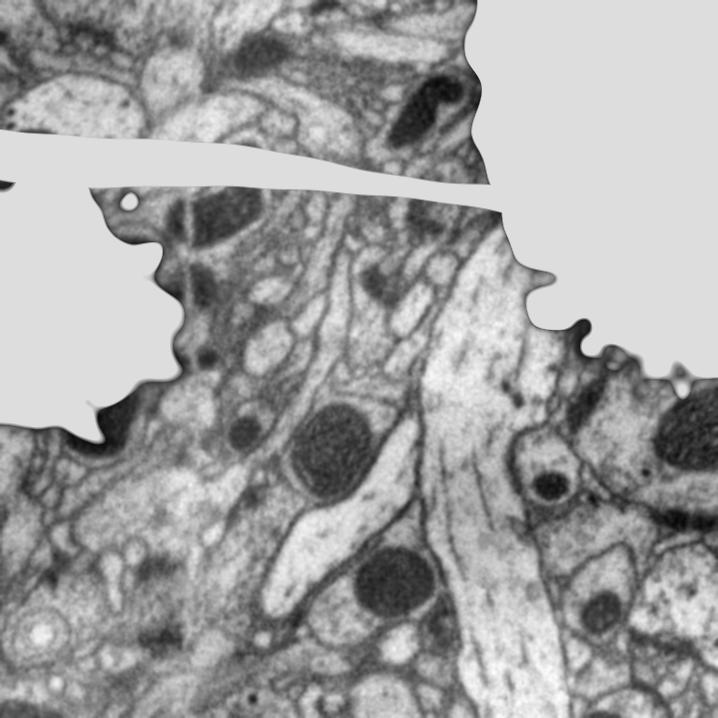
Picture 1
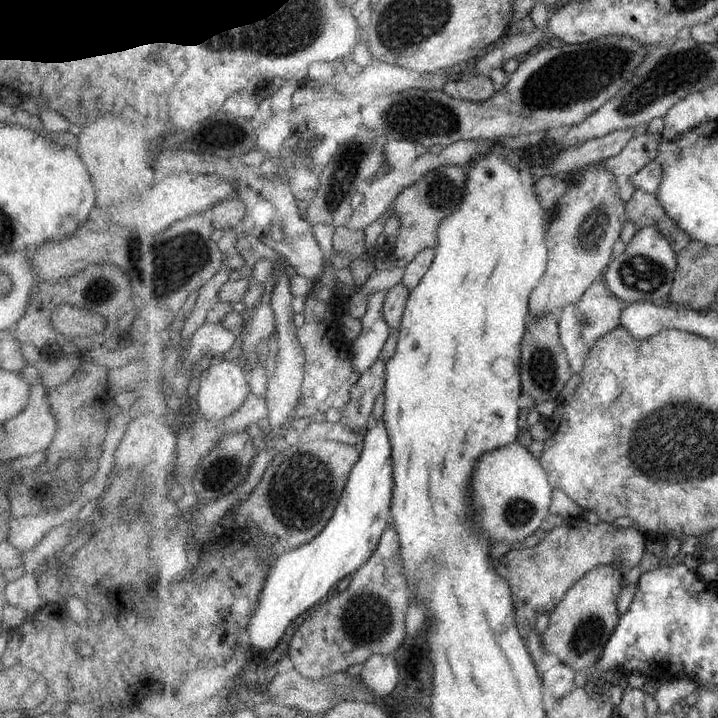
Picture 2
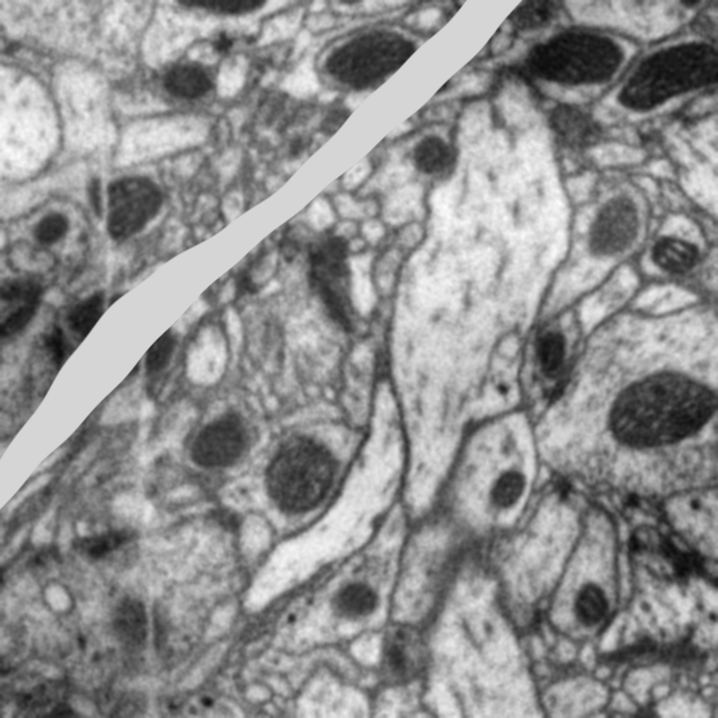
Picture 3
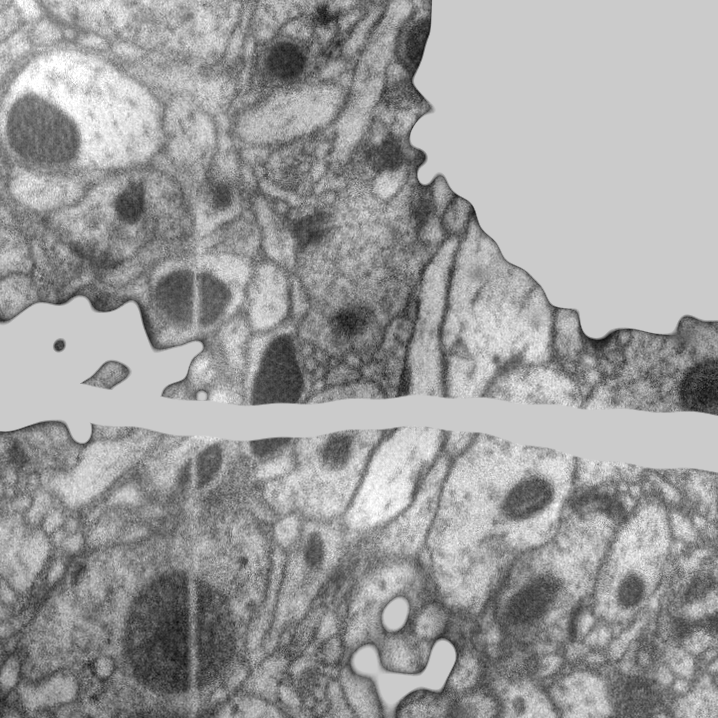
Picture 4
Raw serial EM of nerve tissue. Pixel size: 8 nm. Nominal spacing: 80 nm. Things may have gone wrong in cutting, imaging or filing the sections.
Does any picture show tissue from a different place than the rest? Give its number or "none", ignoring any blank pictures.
none

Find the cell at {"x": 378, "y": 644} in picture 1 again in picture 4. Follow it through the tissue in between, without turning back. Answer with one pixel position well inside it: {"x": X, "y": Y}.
{"x": 433, "y": 621}

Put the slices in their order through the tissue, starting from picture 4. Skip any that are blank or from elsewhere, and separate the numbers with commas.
4, 3, 2, 1

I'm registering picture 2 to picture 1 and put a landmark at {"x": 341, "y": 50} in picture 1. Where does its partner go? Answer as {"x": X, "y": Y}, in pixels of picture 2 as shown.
{"x": 280, "y": 125}

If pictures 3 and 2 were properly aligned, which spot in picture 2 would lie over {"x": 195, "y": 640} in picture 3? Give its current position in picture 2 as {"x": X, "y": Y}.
{"x": 214, "y": 670}

